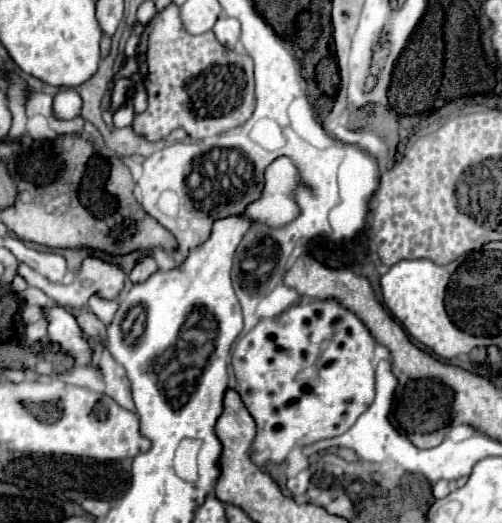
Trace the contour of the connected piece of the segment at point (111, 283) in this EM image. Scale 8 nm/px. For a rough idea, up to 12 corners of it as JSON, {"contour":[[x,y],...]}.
{"contour":[[85,258],[73,286],[19,266],[29,286],[57,304],[87,308],[91,296],[115,300],[125,284],[119,266]]}

